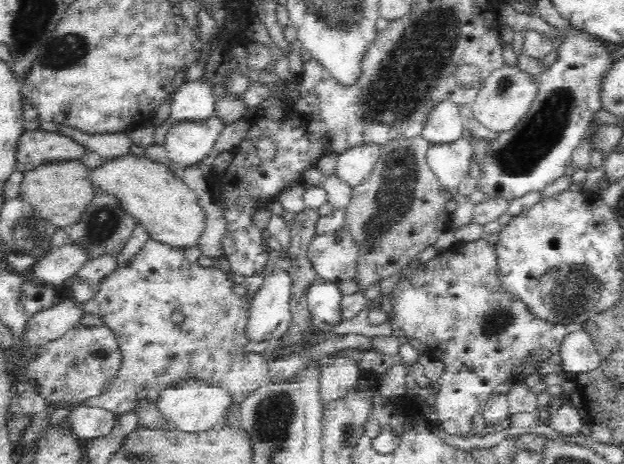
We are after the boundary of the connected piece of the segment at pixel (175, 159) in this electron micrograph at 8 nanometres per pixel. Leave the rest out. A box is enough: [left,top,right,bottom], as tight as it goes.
[164,116,224,169]

